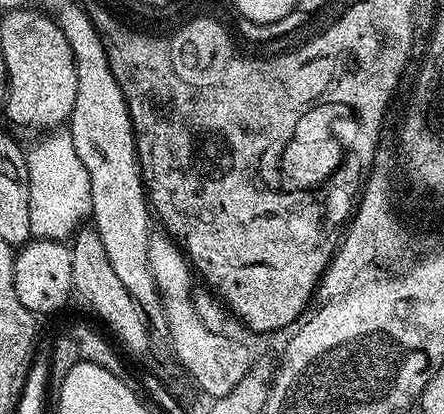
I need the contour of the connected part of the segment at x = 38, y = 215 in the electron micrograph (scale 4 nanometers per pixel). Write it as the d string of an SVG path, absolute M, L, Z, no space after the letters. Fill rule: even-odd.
M50 131L46 135L43 141L35 143L34 150L26 153L26 177L30 180L30 232L38 239L65 242L90 213L90 180L69 136L62 131Z

